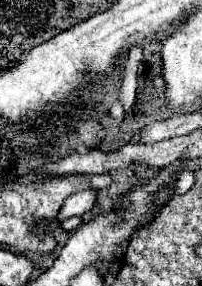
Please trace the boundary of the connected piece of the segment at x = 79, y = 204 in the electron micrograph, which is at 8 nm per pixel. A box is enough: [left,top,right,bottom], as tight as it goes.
[58,190,96,222]

